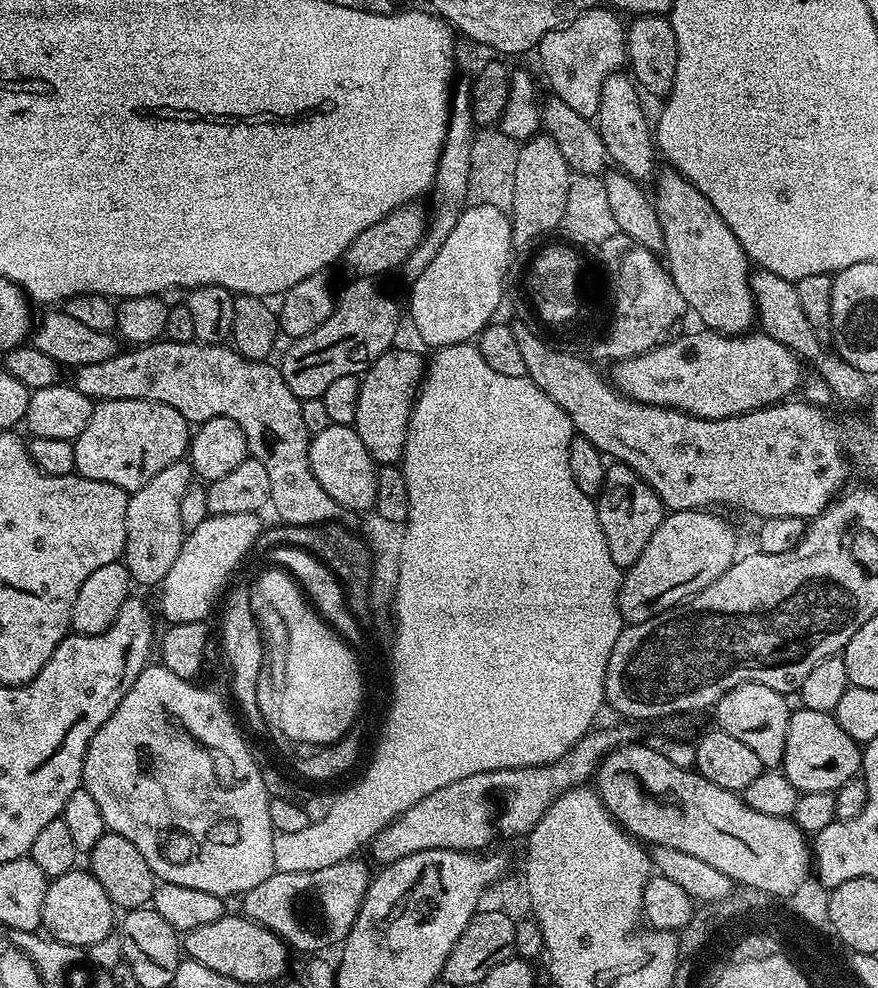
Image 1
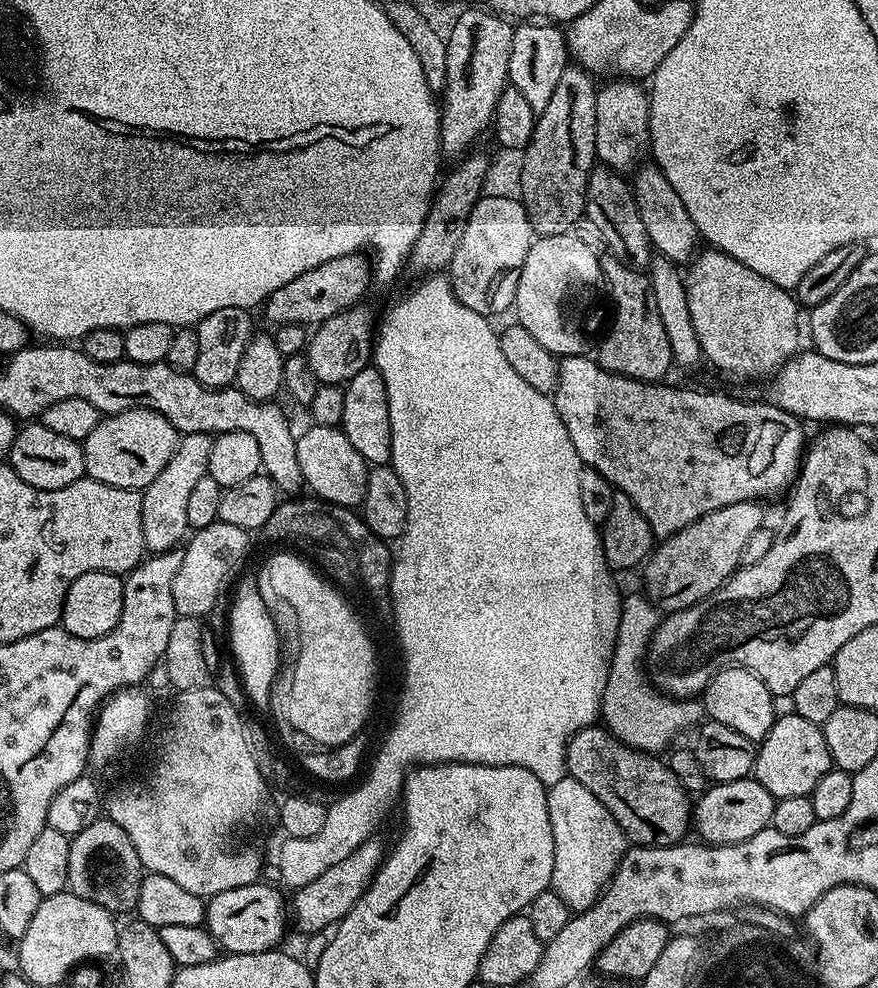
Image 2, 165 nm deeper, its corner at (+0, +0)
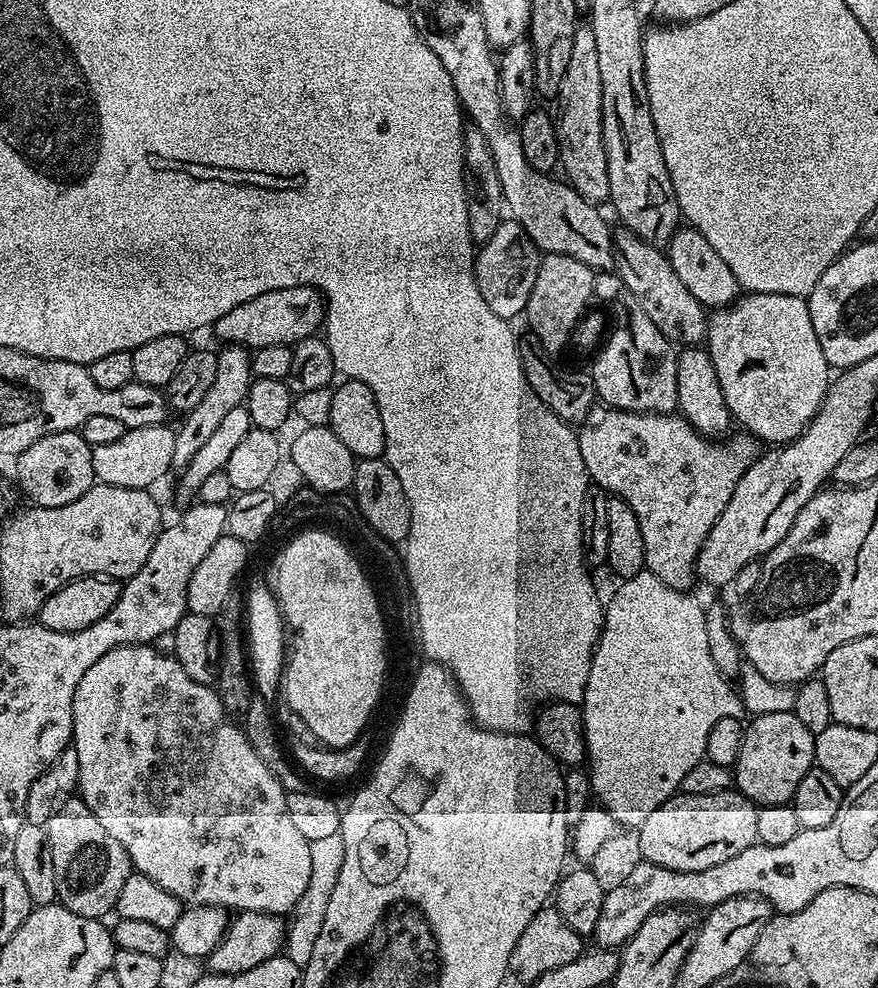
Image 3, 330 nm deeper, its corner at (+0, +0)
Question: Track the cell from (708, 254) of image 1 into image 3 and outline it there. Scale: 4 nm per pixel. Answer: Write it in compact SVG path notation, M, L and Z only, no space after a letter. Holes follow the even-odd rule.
M749 292L741 294L726 308L715 309L708 316L708 335L706 337L706 351L714 362L714 370L718 370L718 383L722 386L722 394L726 398L726 406L732 411L732 419L737 425L741 424L745 433L756 437L757 441L768 446L788 444L794 438L798 438L806 430L806 426L814 418L814 414L824 401L830 383L830 366L826 362L826 354L822 354L822 346L818 343L818 334L814 334L814 322L810 322L810 310L808 301L802 296L790 294L762 294L761 292Z

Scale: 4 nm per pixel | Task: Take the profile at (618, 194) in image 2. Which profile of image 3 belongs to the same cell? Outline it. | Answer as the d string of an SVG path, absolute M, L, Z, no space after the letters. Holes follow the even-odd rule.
M621 227L615 233L615 271L622 278L624 288L634 294L636 304L646 310L650 322L662 330L662 334L676 346L696 346L708 335L708 316L703 304L686 290L686 286L674 274L667 255L657 245L648 244L629 228Z

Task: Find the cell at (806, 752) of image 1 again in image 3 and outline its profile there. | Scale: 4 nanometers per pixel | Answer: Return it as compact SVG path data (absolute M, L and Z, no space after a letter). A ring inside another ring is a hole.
M793 712L752 716L749 721L742 738L742 750L734 765L735 787L757 806L787 804L798 790L798 782L802 782L802 778L806 778L806 774L815 765L816 737L813 732L806 730L806 726L802 726L802 722L798 722Z

